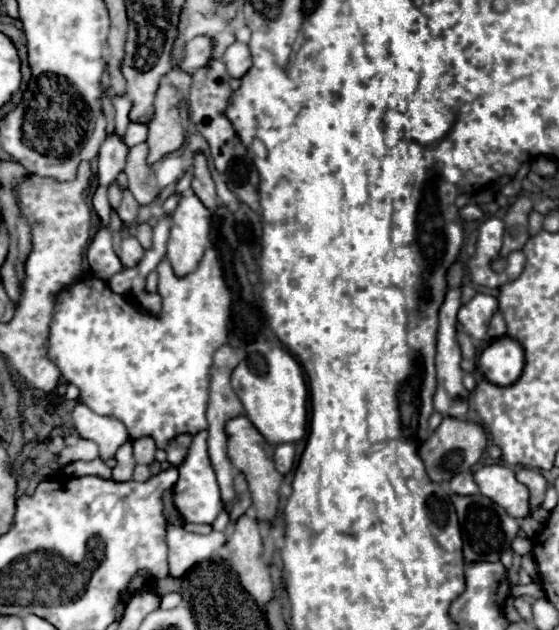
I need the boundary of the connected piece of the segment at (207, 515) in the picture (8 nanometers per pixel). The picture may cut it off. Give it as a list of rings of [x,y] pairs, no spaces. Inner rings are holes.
[[[200,431],[198,435],[194,435],[188,455],[186,455],[184,463],[178,467],[178,483],[174,485],[174,505],[180,511],[182,519],[190,521],[190,523],[212,523],[218,517],[218,513],[222,511],[220,489],[216,483],[216,473],[210,465],[206,439],[208,439],[206,431]]]

